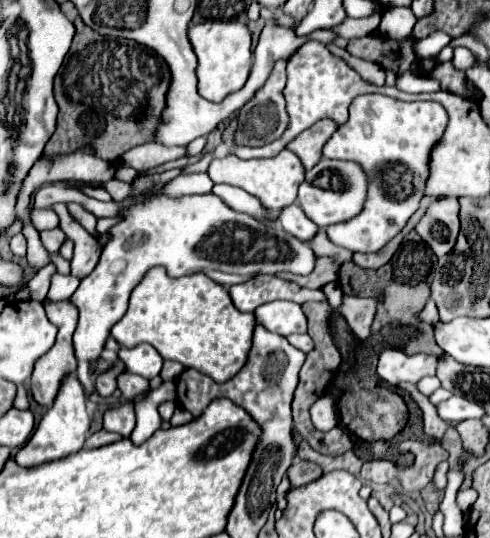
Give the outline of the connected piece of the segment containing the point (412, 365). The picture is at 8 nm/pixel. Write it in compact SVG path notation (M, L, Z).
M384 349L378 357L378 375L390 385L398 385L402 381L418 383L426 375L436 373L438 359L426 353L404 355L398 349Z

